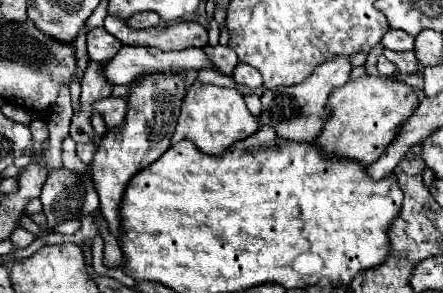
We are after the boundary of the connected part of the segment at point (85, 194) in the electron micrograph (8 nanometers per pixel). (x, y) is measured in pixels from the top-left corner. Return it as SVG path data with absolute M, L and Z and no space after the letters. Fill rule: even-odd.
M66 168L50 170L40 200L48 218L48 228L98 210L98 194L92 180Z

